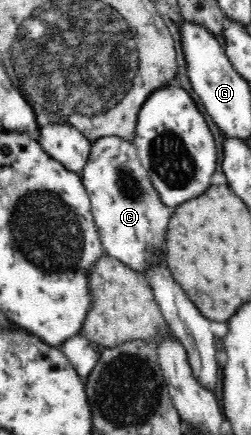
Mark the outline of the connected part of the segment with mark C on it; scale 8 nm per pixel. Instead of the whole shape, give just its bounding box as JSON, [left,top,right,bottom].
[80,136,172,279]

